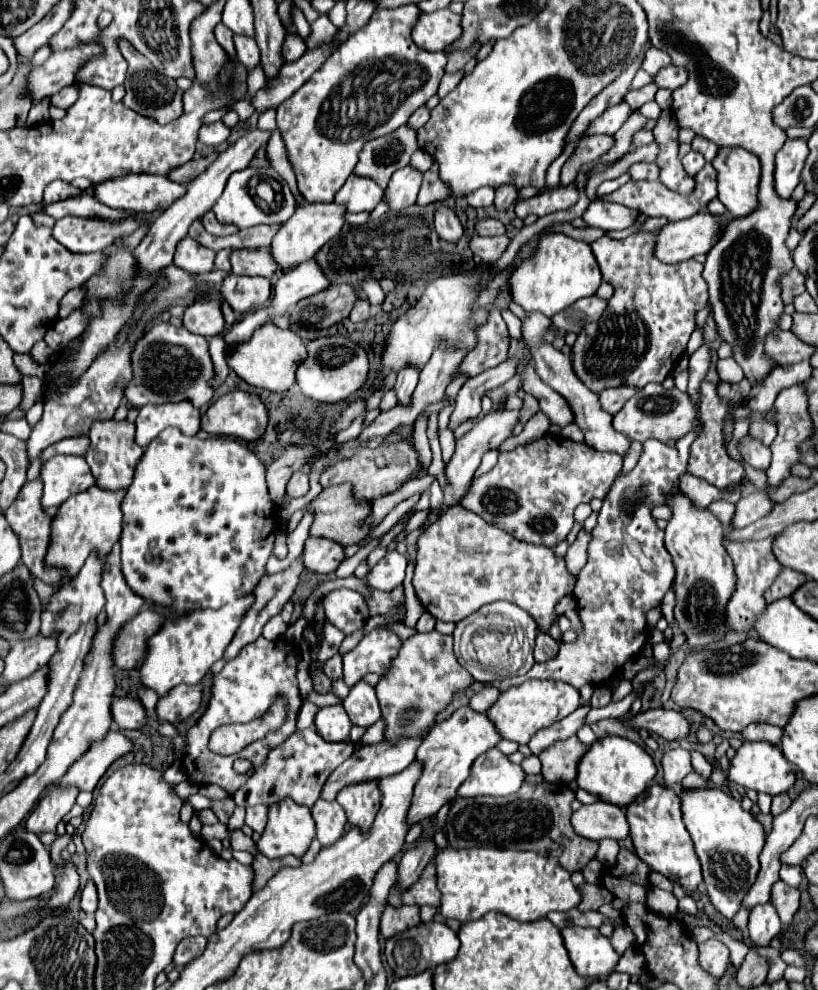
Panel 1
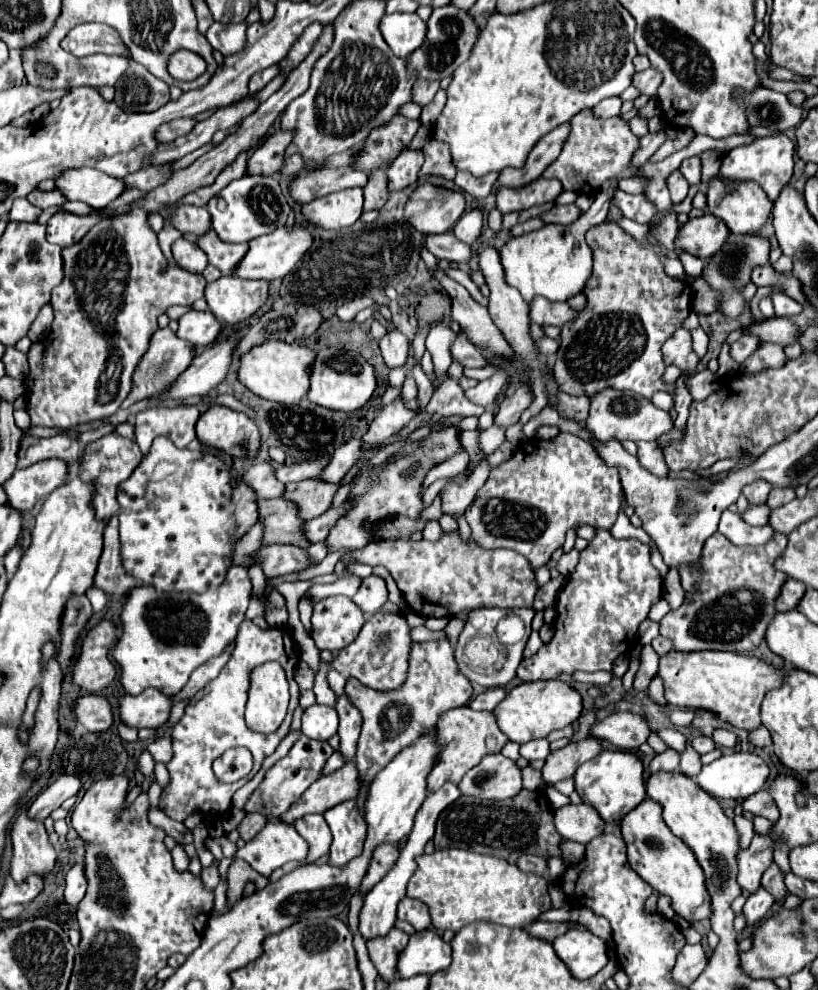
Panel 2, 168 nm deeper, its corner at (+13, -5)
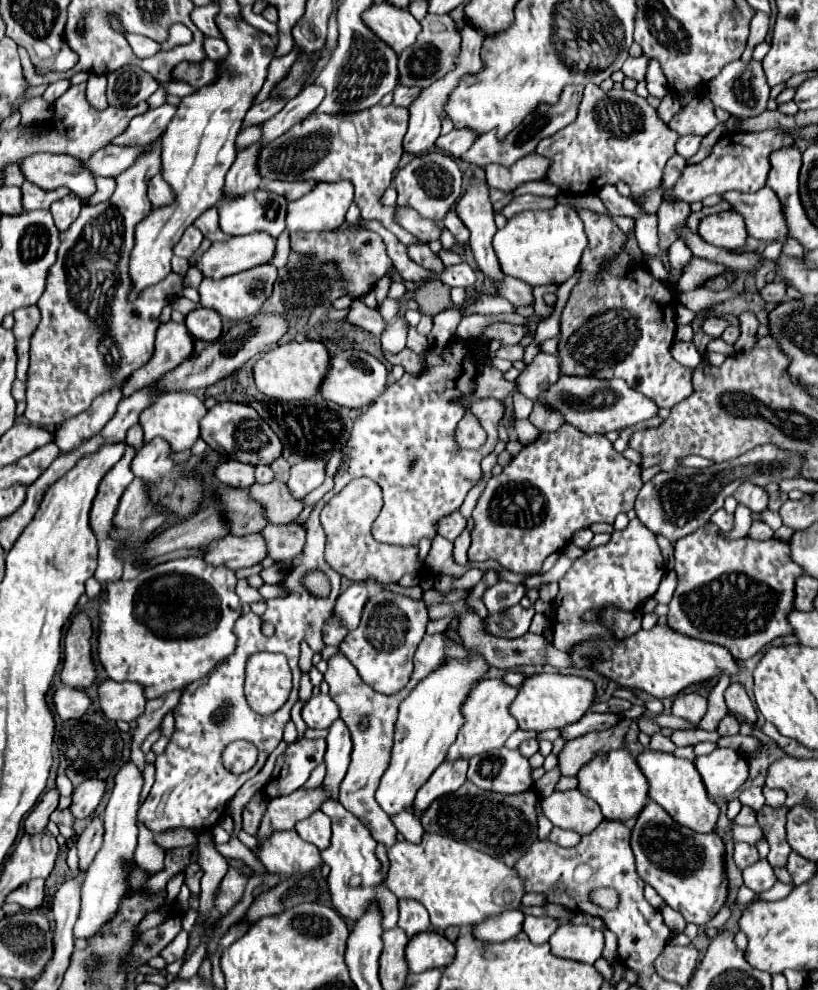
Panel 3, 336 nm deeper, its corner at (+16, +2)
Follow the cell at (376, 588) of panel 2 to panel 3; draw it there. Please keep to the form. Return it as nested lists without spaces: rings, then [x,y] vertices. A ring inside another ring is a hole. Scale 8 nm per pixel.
[[[358,583],[350,585],[344,593],[340,593],[334,607],[334,615],[338,615],[338,621],[344,629],[354,631],[358,627],[366,599],[368,599],[366,585],[358,585]]]

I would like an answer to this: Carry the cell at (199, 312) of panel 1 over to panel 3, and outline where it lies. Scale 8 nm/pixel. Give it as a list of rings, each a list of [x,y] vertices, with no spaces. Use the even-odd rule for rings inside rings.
[[[198,307],[196,311],[186,315],[186,327],[194,339],[212,343],[222,333],[222,317],[216,315],[216,311],[212,311],[212,309]]]

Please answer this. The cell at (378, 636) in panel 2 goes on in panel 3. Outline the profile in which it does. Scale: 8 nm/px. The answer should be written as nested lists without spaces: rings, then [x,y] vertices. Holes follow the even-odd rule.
[[[378,591],[364,607],[360,627],[350,631],[340,643],[340,651],[358,669],[360,677],[378,693],[396,693],[404,687],[412,675],[412,657],[426,633],[428,605],[424,599],[412,599],[396,591]]]

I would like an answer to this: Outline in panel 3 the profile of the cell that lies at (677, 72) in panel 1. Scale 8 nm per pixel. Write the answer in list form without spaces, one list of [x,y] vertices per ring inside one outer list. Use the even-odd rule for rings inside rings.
[[[628,57],[626,63],[622,65],[622,71],[626,73],[626,77],[632,77],[636,81],[642,81],[646,77],[646,69],[648,69],[646,57]]]

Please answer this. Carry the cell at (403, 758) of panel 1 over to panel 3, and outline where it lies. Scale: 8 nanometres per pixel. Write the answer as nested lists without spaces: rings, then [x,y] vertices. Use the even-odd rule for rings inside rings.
[[[316,787],[312,791],[298,789],[290,795],[276,797],[268,803],[266,815],[260,823],[258,829],[258,845],[268,839],[268,835],[276,831],[286,831],[294,829],[294,825],[306,817],[310,817],[316,809],[320,809],[322,801],[326,801],[328,795],[324,793],[322,787]]]

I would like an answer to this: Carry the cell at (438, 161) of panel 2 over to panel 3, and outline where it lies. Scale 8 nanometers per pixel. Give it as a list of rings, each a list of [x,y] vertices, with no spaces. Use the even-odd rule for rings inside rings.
[[[452,129],[448,135],[440,135],[436,145],[440,151],[446,151],[452,157],[460,157],[464,155],[464,151],[468,151],[468,147],[472,147],[472,143],[476,141],[476,133],[464,129]]]

